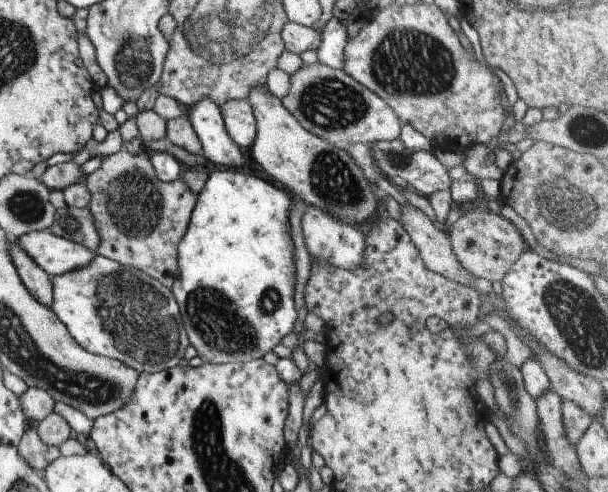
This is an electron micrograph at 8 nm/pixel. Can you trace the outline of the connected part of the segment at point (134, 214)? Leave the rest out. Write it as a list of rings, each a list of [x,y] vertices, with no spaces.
[[[121,148],[103,158],[100,166],[84,178],[81,166],[76,165],[73,159],[46,167],[42,174],[42,184],[50,191],[53,189],[62,191],[67,186],[80,182],[85,183],[91,196],[86,207],[92,213],[99,236],[99,247],[95,253],[114,259],[120,264],[137,268],[153,279],[159,280],[163,287],[170,289],[177,272],[177,246],[186,232],[197,194],[194,194],[179,177],[167,183],[162,182],[155,175],[149,152],[145,149],[130,154],[125,148]]]

